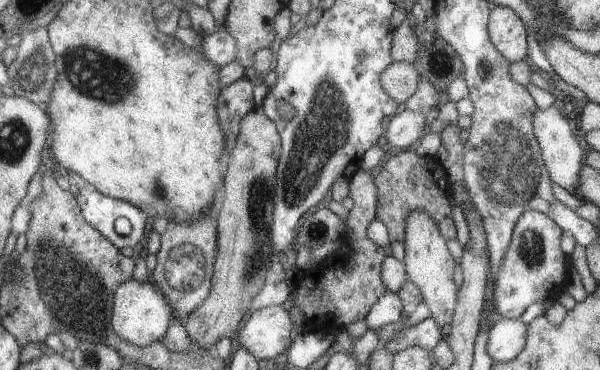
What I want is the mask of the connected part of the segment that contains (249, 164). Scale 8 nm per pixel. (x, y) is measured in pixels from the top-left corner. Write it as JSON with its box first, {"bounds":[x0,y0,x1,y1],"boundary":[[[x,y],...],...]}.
{"bounds":[182,107,281,351],"boundary":[[[256,107],[250,113],[247,113],[242,118],[242,128],[238,136],[237,146],[231,151],[231,156],[229,159],[229,168],[224,171],[226,177],[226,184],[224,186],[224,201],[222,202],[221,210],[218,214],[218,258],[214,266],[214,284],[212,286],[209,296],[204,300],[204,303],[200,307],[197,307],[193,313],[187,315],[185,318],[182,318],[182,322],[187,329],[187,332],[191,335],[193,340],[192,347],[199,346],[201,349],[209,349],[214,351],[215,344],[221,340],[223,337],[228,337],[234,339],[237,336],[239,324],[241,320],[247,320],[247,312],[251,311],[251,307],[255,297],[258,296],[260,290],[263,290],[265,284],[265,278],[269,274],[269,270],[276,270],[276,252],[274,251],[272,241],[272,230],[273,221],[274,221],[274,210],[276,203],[276,180],[278,173],[278,164],[279,157],[281,156],[281,135],[279,134],[278,126],[275,124],[275,121],[272,118],[269,118],[265,113],[262,107]]]}

